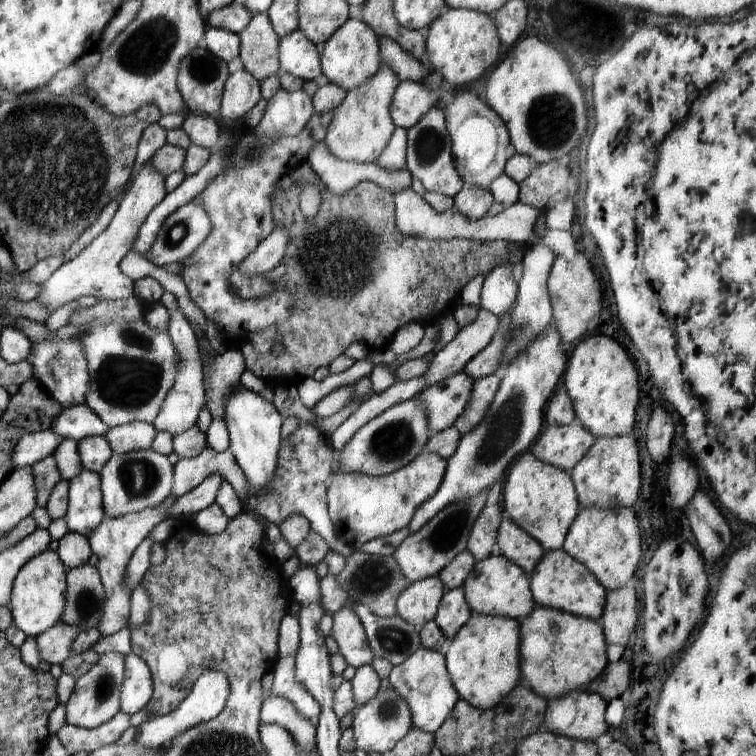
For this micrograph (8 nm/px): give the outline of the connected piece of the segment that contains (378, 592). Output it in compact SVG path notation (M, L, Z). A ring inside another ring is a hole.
M354 550L353 553L345 558L346 564L342 572L336 576L338 584L346 590L348 596L354 602L360 602L370 608L372 614L382 617L396 616L396 600L398 596L408 588L409 581L402 574L400 566L396 564L394 556L383 557L363 553L360 550Z

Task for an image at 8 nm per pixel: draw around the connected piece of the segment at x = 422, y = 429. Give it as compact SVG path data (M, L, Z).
M420 395L402 401L387 408L378 416L364 424L340 452L336 451L334 465L337 463L340 472L358 472L372 476L390 474L406 464L410 464L424 448L430 438L426 410L420 402Z

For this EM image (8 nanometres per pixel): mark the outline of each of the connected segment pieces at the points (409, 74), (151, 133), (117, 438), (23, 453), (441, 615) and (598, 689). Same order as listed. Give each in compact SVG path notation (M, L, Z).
M389 36L379 38L379 49L382 62L392 68L400 81L420 82L429 75L421 61L404 52Z
M159 123L150 124L148 128L142 133L142 138L138 142L138 148L136 151L136 158L134 161L134 166L132 167L132 176L128 180L124 190L122 190L121 196L126 196L128 188L132 186L134 178L140 174L140 170L144 168L147 161L154 155L154 153L164 146L166 142L167 130L162 128Z
M132 421L125 425L108 427L104 437L108 440L113 452L124 454L150 449L157 430L153 424Z
M52 429L22 434L12 454L14 469L31 467L46 456L53 455L62 440L64 438Z
M456 587L445 591L438 606L438 612L434 617L434 622L442 630L444 638L449 643L454 635L468 622L472 610L464 596L463 587Z
M621 659L610 662L592 682L587 684L587 690L602 696L608 703L628 690L630 671L630 662L623 662Z

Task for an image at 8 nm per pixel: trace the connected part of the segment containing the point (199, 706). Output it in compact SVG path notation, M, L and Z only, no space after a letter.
M204 670L202 676L192 686L190 694L180 702L178 708L172 710L170 714L150 719L148 722L138 726L136 728L136 736L134 736L132 742L138 744L138 746L144 746L144 748L168 746L168 742L172 742L172 738L176 738L178 734L186 732L188 728L194 728L200 722L206 722L218 717L227 705L228 695L229 682L226 674L215 670Z

